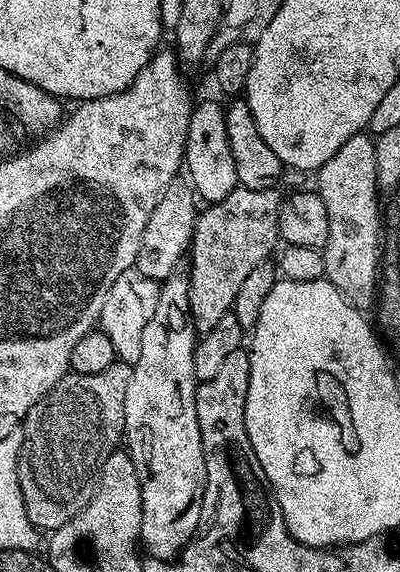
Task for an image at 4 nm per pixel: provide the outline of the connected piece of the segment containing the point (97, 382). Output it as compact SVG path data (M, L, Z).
M119 361L110 365L110 369L102 369L102 373L82 373L81 375L69 373L63 375L58 381L58 385L54 385L54 389L50 389L50 393L45 395L43 399L37 401L34 409L30 409L22 420L22 442L20 445L20 464L18 465L18 481L22 489L22 497L26 505L26 513L30 517L30 521L41 532L51 533L56 531L62 525L66 525L66 521L70 521L70 517L74 517L78 513L82 513L82 509L86 509L86 505L94 497L96 488L100 481L100 471L104 467L106 457L110 457L120 446L124 437L124 414L126 413L126 388L130 386L132 380L132 369L129 364Z

